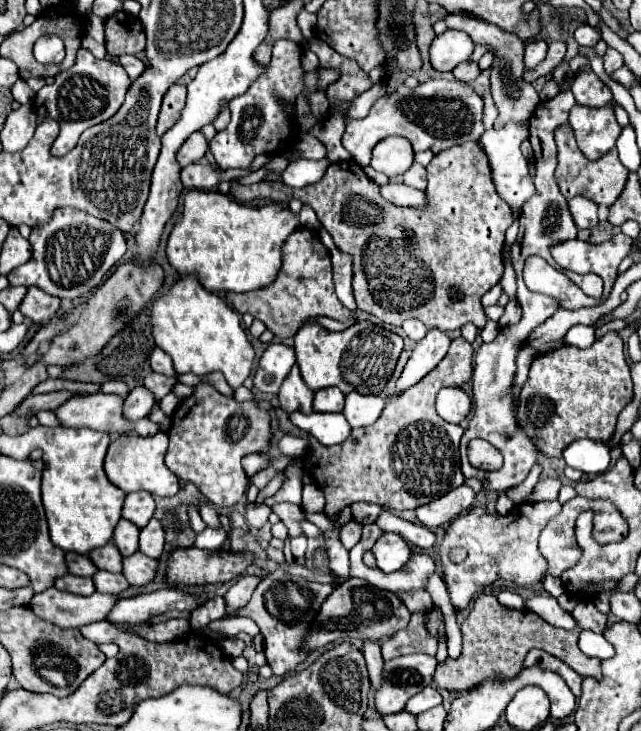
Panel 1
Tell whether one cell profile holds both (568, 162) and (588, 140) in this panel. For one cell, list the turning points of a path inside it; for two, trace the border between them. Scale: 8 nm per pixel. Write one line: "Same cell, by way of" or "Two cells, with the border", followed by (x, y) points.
Two cells, with the border (568, 123), (575, 133), (575, 138), (581, 152), (589, 160), (598, 160), (601, 156), (607, 154), (611, 148), (616, 147)

